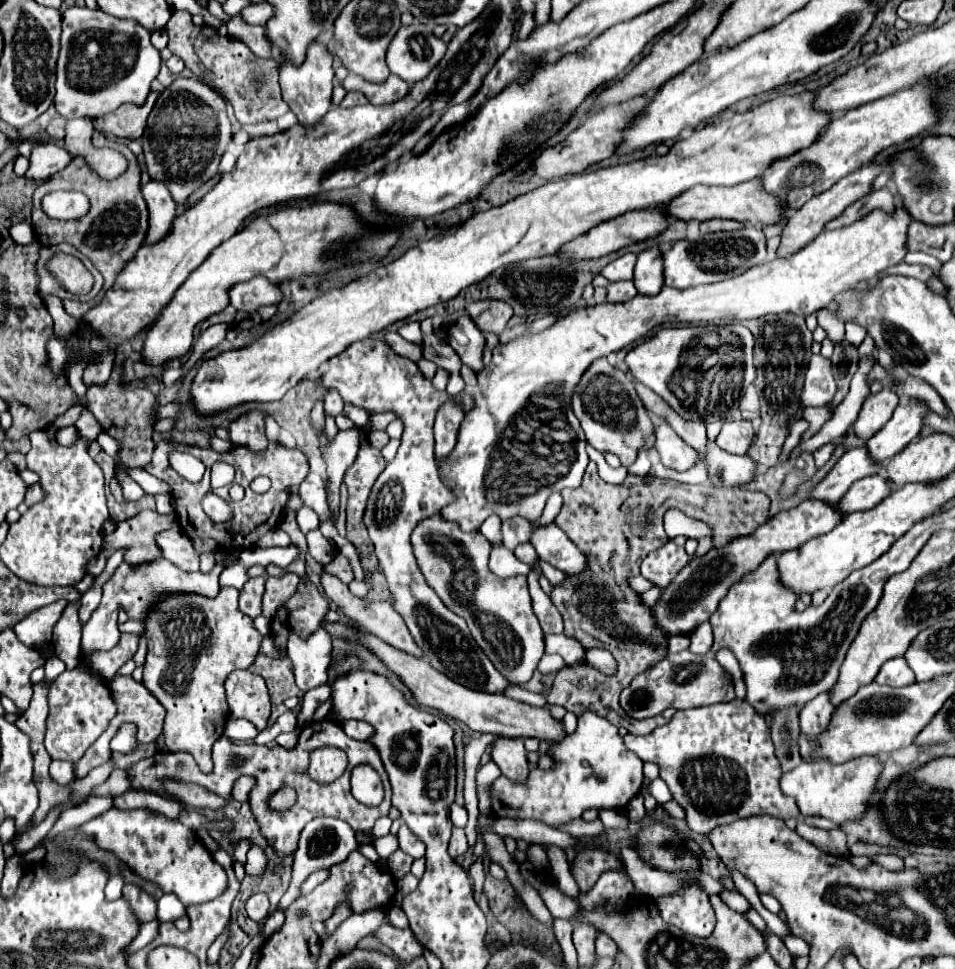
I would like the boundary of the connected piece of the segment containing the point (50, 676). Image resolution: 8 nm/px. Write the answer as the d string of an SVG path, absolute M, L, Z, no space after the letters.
M54 657L54 659L48 659L46 665L44 665L44 673L46 673L44 681L52 683L62 671L64 671L64 661L60 661L60 659L56 659L56 657Z

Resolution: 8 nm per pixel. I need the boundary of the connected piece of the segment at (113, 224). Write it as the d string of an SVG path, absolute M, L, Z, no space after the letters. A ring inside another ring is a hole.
M126 151L124 157L128 161L128 169L120 177L116 177L112 181L100 179L88 167L88 163L82 157L80 159L76 157L76 159L72 159L68 163L68 167L64 171L56 173L50 181L42 183L36 189L36 193L34 193L32 225L34 225L34 233L36 233L38 241L42 245L58 245L62 241L74 245L102 273L102 277L104 277L102 293L108 291L114 285L118 273L126 267L126 263L142 247L144 235L148 231L148 211L146 211L144 197L140 193L140 169L138 169L138 161L136 161L136 157L132 157L132 151ZM58 189L84 191L84 195L90 199L90 211L80 221L72 221L70 225L58 225L58 221L46 217L42 213L42 207L40 207L42 195L46 191L58 191Z

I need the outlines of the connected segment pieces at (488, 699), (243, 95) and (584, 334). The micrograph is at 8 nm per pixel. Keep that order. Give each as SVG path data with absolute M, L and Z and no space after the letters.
M328 623L326 629L332 635L346 635L346 637L356 637L356 641L360 641L362 645L366 645L370 651L374 651L388 669L392 669L396 675L402 677L402 681L410 687L410 691L414 693L416 701L424 707L430 709L438 709L444 715L462 721L464 725L468 725L474 731L480 733L494 733L498 737L510 737L510 739L528 739L528 737L536 737L536 739L556 739L562 741L566 737L564 733L564 725L562 721L556 721L548 707L540 709L540 707L530 707L526 703L514 701L506 695L490 695L484 691L474 691L470 687L464 687L452 679L448 679L448 675L444 675L442 671L436 671L434 667L430 667L428 661L424 659L412 659L408 655L404 655L402 651L396 651L394 647L388 647L388 643L384 643L382 639L376 639L374 635L368 637L358 637L354 629L350 629L348 625L342 623Z
M172 11L172 19L166 23L166 33L168 33L168 49L186 63L186 67L194 73L194 77L204 79L208 85L216 87L224 95L224 99L232 103L236 119L246 121L242 125L260 123L266 119L278 119L284 113L288 113L288 105L280 97L278 83L274 83L274 93L270 85L266 85L266 89L260 89L260 95L256 95L254 87L250 85L252 83L250 77L252 77L252 71L264 71L264 67L268 67L268 59L256 57L246 43L228 35L222 37L218 35L214 27L208 27L208 25L196 27L188 11Z
M900 203L896 205L894 213L876 209L848 227L822 231L814 241L810 241L788 259L772 259L768 263L748 269L744 275L724 279L724 283L700 285L688 291L664 287L654 297L636 295L628 303L588 305L558 319L550 329L538 335L522 335L506 345L496 345L492 349L490 365L478 375L478 391L474 395L476 407L466 413L454 451L438 465L441 480L448 487L452 487L456 495L456 499L440 513L444 515L444 519L456 521L462 531L480 529L484 519L492 513L500 515L500 519L510 519L514 515L526 517L528 521L540 519L544 503L554 491L562 491L566 487L576 489L582 483L582 475L588 465L588 453L580 421L572 413L570 395L580 381L580 375L594 359L606 357L612 351L620 351L622 347L642 339L648 331L664 323L708 323L734 319L744 321L776 313L794 313L808 317L828 307L832 299L840 295L840 291L844 291L844 287L852 287L854 283L864 279L868 281L880 271L900 263L908 253L906 237L910 223L912 217Z

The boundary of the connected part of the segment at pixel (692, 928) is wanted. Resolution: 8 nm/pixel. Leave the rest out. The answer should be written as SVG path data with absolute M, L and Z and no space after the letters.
M690 885L670 897L656 899L660 913L666 923L680 927L684 933L696 937L708 937L714 931L716 917L708 895L698 889L698 885Z

